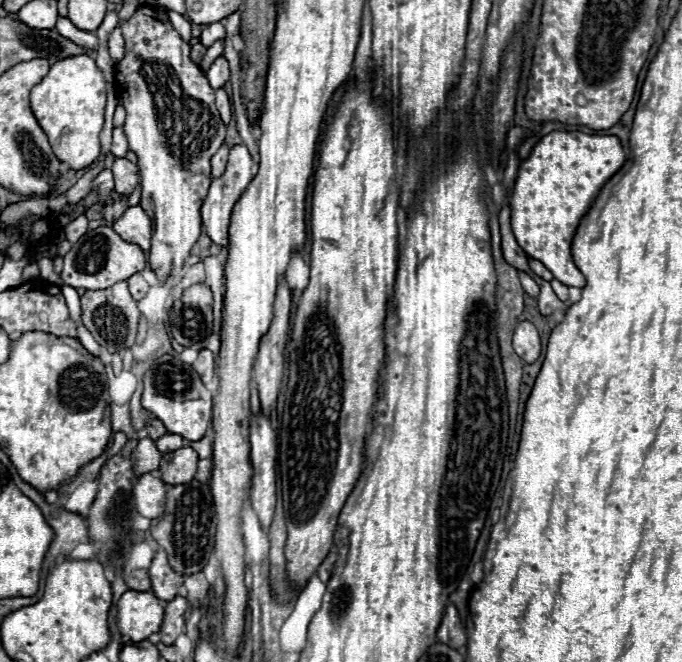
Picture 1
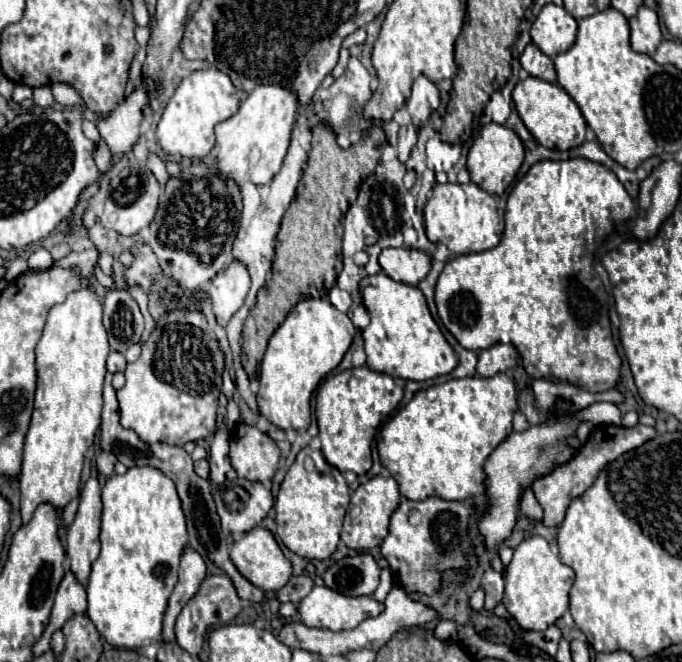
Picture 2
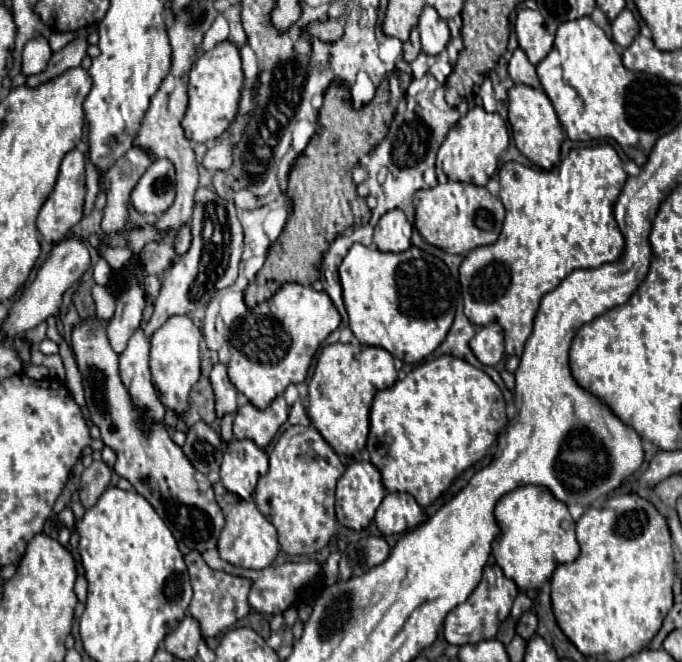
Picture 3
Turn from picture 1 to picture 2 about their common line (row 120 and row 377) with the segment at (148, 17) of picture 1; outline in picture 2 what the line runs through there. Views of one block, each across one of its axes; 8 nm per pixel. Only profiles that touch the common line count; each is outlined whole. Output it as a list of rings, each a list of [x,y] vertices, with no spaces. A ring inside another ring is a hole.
[[[168,324],[154,330],[150,338],[142,344],[142,354],[134,364],[126,366],[126,384],[118,390],[120,402],[120,424],[134,430],[144,442],[164,442],[172,446],[184,446],[186,442],[196,442],[206,438],[216,430],[216,408],[222,388],[224,372],[224,352],[214,334],[210,338],[196,326],[190,324]]]

